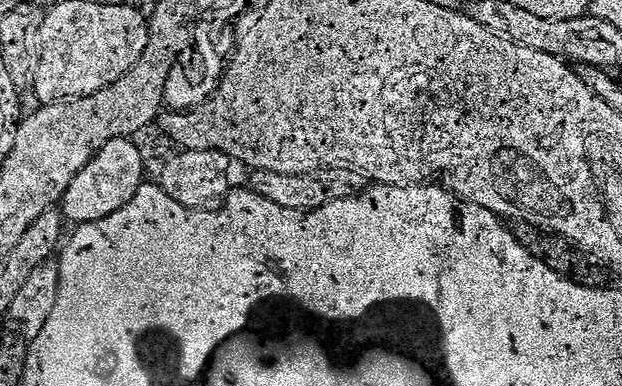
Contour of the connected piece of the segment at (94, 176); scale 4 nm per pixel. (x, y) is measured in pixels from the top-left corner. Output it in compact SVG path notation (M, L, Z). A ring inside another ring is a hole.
M131 137L109 141L109 145L105 145L105 149L96 153L93 161L89 161L89 165L85 165L81 173L77 173L73 185L69 185L63 196L71 216L75 219L99 218L100 215L107 215L107 212L115 210L119 204L125 203L131 197L132 191L138 186L140 168L145 162L144 152L139 152L135 142Z

